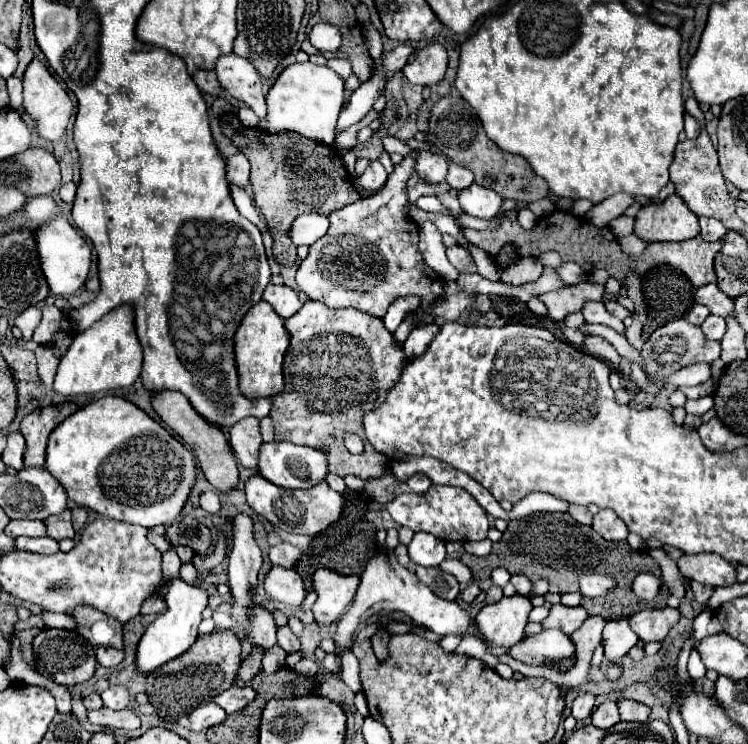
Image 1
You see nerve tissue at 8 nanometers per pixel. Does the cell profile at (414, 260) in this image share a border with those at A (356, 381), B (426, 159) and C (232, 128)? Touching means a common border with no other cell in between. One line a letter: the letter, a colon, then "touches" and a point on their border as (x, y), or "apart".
A: touches (346, 308)
B: touches (415, 160)
C: touches (344, 206)

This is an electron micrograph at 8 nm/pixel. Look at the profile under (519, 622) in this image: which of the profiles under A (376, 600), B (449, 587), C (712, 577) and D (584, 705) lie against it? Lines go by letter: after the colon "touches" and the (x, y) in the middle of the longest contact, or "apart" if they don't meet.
A: touches (477, 626)
B: apart
C: apart
D: apart

